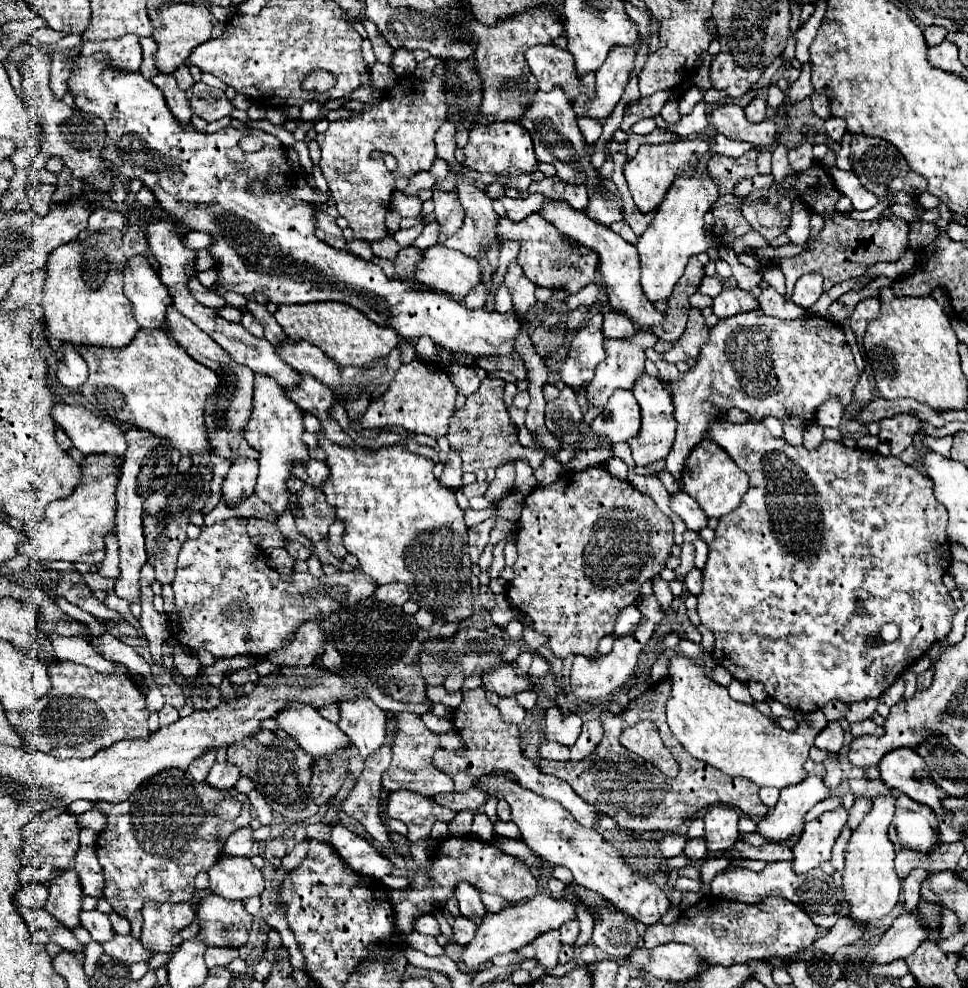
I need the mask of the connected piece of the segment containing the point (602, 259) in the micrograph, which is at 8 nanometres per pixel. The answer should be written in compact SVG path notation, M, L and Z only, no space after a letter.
M547 199L543 203L543 209L539 211L539 215L549 219L549 223L553 223L565 237L569 237L577 245L583 245L583 247L589 247L589 249L597 251L597 255L599 255L599 275L603 279L603 287L607 289L611 311L627 315L641 329L651 329L655 325L665 323L665 315L659 313L653 307L653 303L649 303L645 299L645 295L641 291L641 283L639 283L639 255L637 255L637 249L633 245L629 245L623 237L619 237L609 227L605 227L601 223L595 223L591 217L585 215L585 211L573 209L567 201Z

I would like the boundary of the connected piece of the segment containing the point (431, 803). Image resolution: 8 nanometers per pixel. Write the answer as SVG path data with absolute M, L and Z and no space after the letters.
M393 791L393 793L389 793L389 797L387 797L387 813L389 813L389 817L393 817L393 819L401 819L401 821L409 827L407 837L409 837L409 841L413 843L409 851L411 851L411 855L413 855L417 867L423 869L423 871L427 871L427 869L431 867L431 859L423 859L423 841L429 837L431 827L433 827L437 821L451 823L457 813L451 811L451 809L447 809L447 807L443 807L443 805L439 805L439 803L435 803L435 799L429 799L429 797L425 797L425 795L413 795L411 791Z

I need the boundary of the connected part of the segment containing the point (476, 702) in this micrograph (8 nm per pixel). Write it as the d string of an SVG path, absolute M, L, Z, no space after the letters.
M471 689L471 691L463 693L463 703L457 709L453 709L453 725L455 725L457 735L463 739L467 751L463 755L455 755L451 751L439 749L435 753L433 763L437 763L437 767L449 771L449 775L455 783L455 791L467 791L471 785L475 785L477 779L481 779L485 775L493 775L497 771L509 771L509 773L517 775L521 787L531 789L533 793L537 793L545 799L559 801L583 827L593 827L595 825L595 807L593 805L581 801L581 797L577 797L565 781L561 781L553 775L541 773L531 759L521 755L517 725L501 723L499 709L487 703L485 691Z

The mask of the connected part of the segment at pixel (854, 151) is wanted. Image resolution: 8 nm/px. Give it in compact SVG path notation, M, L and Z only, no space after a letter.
M853 135L851 141L851 165L853 173L859 177L861 185L873 191L881 201L893 197L897 191L905 191L911 197L919 197L919 189L925 191L925 179L917 175L905 161L905 157L893 147L889 141L879 139L879 137L869 137L869 135Z

